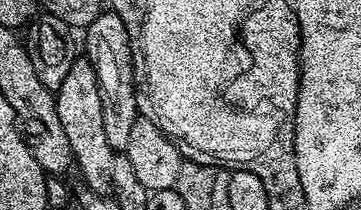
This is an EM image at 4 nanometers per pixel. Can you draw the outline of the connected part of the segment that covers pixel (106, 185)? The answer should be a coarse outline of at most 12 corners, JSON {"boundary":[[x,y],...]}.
{"boundary":[[77,56],[54,92],[84,186],[108,194],[114,156],[94,64]]}

